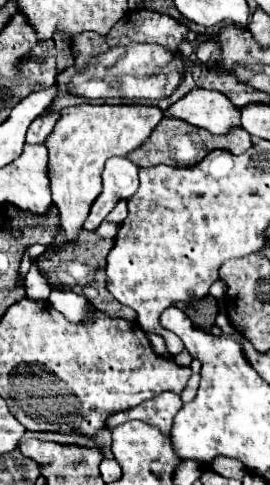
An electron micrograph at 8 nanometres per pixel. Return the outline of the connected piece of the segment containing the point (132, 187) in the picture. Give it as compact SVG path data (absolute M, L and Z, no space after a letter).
M114 157L106 161L104 173L102 173L104 189L94 201L94 207L90 209L90 215L84 223L84 229L94 231L104 217L114 209L118 199L128 199L138 189L138 167L126 159L126 157Z

